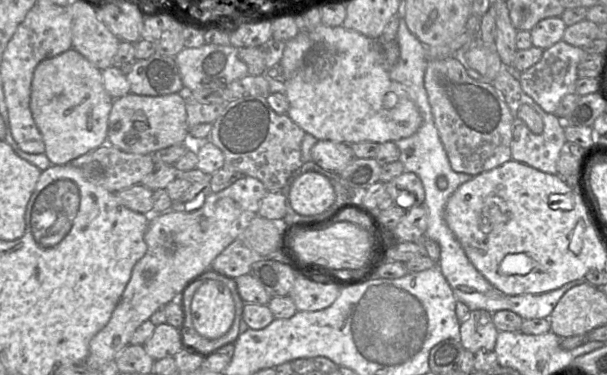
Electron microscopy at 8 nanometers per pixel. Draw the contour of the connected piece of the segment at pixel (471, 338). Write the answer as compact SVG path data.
M485 310L471 311L466 321L460 324L460 342L465 350L473 354L494 351L498 333L492 313Z

